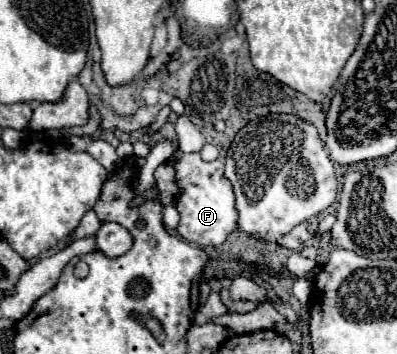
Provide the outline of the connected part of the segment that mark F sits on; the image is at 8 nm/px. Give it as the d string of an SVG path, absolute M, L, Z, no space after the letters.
M181 149L173 151L167 161L175 169L175 181L179 187L179 197L175 201L175 209L181 219L177 225L177 233L195 245L221 245L231 231L237 229L237 209L235 209L235 193L231 183L223 175L223 159L215 159L211 163L203 161L199 153L183 153Z

